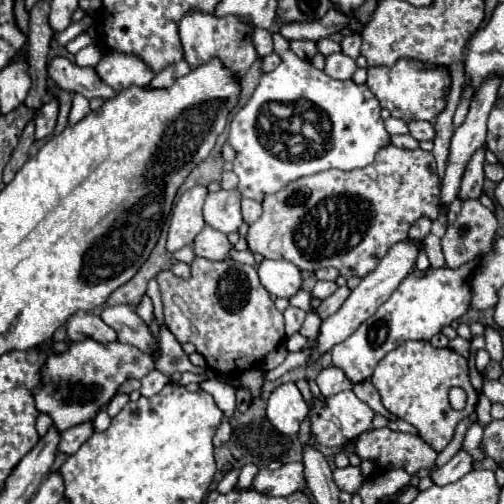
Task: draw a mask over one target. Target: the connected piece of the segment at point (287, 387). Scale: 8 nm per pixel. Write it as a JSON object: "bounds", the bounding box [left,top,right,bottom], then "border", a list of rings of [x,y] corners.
{"bounds":[266,384,308,434],"border":[[[282,384],[270,394],[266,416],[278,432],[298,434],[300,422],[308,416],[308,404],[296,384]]]}

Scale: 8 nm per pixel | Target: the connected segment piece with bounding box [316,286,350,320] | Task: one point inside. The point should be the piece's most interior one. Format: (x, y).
(328, 306)

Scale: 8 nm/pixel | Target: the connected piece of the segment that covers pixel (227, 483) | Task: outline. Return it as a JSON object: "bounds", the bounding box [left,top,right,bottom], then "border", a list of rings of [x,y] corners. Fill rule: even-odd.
{"bounds":[218,470,238,494],"border":[[[232,470],[232,472],[228,472],[222,480],[220,480],[220,484],[218,484],[218,492],[220,494],[228,494],[228,492],[232,492],[232,488],[236,486],[236,480],[238,480],[238,470]]]}

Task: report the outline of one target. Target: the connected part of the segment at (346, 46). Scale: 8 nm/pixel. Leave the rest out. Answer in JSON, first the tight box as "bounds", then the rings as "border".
{"bounds":[340,34,362,60],"border":[[[360,34],[346,36],[346,38],[340,42],[340,46],[342,46],[342,52],[344,52],[346,56],[354,58],[354,60],[360,56],[360,44],[362,44],[362,38],[360,38]]]}

